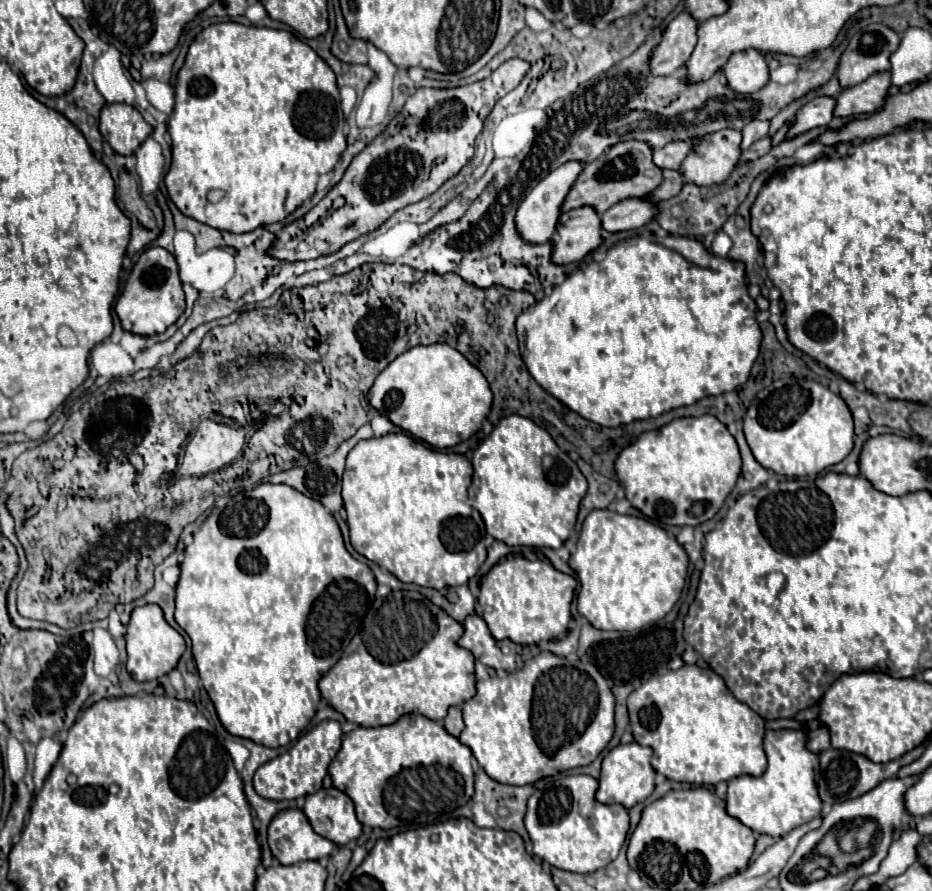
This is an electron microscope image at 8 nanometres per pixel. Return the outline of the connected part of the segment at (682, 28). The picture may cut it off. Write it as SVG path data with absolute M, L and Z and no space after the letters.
M678 14L662 30L662 40L652 48L648 58L654 76L670 76L688 60L696 46L698 24L690 14Z

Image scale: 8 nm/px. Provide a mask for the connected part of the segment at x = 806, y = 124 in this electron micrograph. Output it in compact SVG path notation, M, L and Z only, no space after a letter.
M830 96L810 100L796 112L796 116L786 132L786 140L800 136L812 128L826 126L832 120L832 110L834 110L834 98L830 98Z

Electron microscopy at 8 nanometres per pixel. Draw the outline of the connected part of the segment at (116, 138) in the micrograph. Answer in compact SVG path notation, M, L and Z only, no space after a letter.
M106 104L100 112L100 134L122 156L130 156L152 134L152 126L130 104Z

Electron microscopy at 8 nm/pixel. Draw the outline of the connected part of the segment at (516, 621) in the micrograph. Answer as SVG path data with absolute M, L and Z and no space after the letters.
M506 556L482 578L477 600L482 618L496 640L508 638L516 644L538 644L566 632L574 590L576 580L558 572L548 560L530 562L524 556Z

